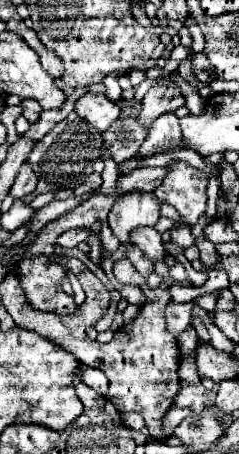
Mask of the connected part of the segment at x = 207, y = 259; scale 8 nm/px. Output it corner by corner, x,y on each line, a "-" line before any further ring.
204,234
196,238
194,246
200,250
200,262
204,264
204,268
206,268
206,270
214,268
214,266
220,262
220,258
222,258
222,256
216,252
216,244
214,244
214,242
210,242

